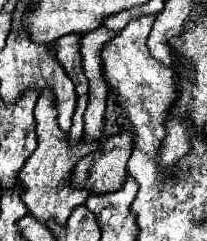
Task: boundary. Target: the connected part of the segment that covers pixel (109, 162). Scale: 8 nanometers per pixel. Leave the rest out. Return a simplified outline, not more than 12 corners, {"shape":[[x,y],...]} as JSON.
{"shape":[[133,133],[103,141],[75,165],[73,187],[121,189]]}

